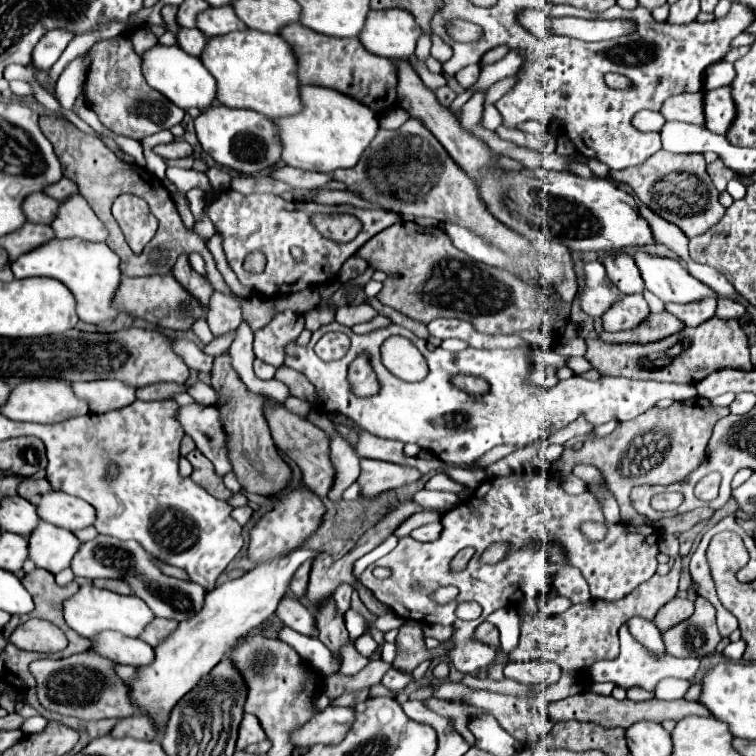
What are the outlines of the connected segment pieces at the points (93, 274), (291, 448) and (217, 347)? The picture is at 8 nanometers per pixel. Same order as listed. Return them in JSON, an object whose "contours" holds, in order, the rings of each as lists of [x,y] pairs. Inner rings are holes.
{"contours":[[[[52,239],[46,245],[22,255],[12,265],[12,273],[16,279],[26,277],[52,277],[64,283],[72,295],[76,297],[76,313],[84,323],[104,323],[114,321],[120,311],[114,307],[114,293],[120,285],[120,269],[118,255],[106,243],[88,243],[82,239]]],[[[278,405],[272,409],[266,407],[264,415],[268,419],[270,433],[272,433],[276,447],[282,449],[290,459],[296,461],[296,465],[302,471],[304,485],[310,487],[316,495],[328,495],[328,491],[332,487],[332,477],[334,477],[334,469],[328,459],[328,435],[322,429],[318,429],[316,425],[312,425],[310,421],[300,419],[294,413],[288,413],[288,409],[284,409],[284,405]]],[[[228,331],[228,333],[224,333],[222,337],[216,337],[216,339],[214,339],[210,345],[206,345],[206,347],[204,347],[204,351],[206,351],[208,355],[212,355],[212,357],[220,355],[222,351],[228,351],[228,347],[232,345],[232,339],[234,339],[234,335],[236,335],[236,333]]]]}

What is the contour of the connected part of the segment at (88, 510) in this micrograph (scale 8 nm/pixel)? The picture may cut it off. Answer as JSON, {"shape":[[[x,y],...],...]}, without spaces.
{"shape":[[[50,491],[38,499],[34,499],[38,515],[42,521],[48,521],[56,527],[64,527],[68,531],[80,531],[84,527],[94,525],[94,509],[90,503],[72,497],[68,493]]]}

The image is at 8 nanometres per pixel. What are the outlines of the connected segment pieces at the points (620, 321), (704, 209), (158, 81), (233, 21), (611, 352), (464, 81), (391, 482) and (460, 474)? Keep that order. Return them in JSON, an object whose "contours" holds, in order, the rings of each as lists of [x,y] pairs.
{"contours":[[[[626,295],[614,303],[602,317],[604,331],[626,331],[638,327],[650,315],[648,303],[642,295]]],[[[658,151],[638,167],[610,171],[610,177],[628,183],[642,203],[646,203],[666,221],[678,225],[688,239],[706,233],[706,229],[714,227],[720,221],[720,217],[726,213],[726,209],[718,201],[718,191],[714,189],[706,173],[706,163],[700,153],[674,155],[674,153]]],[[[156,45],[150,51],[146,51],[142,55],[142,73],[150,87],[160,91],[164,97],[168,97],[174,105],[178,105],[184,111],[192,107],[198,107],[204,111],[212,107],[216,99],[216,79],[204,69],[198,57],[190,57],[178,45],[172,45],[172,47]]],[[[226,5],[226,7],[210,7],[202,11],[202,15],[198,17],[198,29],[206,37],[218,37],[218,35],[226,35],[232,31],[248,29],[248,27],[238,19],[234,9]]],[[[712,317],[698,327],[686,327],[682,333],[666,337],[648,345],[608,345],[602,339],[586,339],[586,359],[600,375],[622,375],[634,379],[656,379],[670,383],[698,383],[716,369],[742,369],[752,371],[750,343],[742,325],[734,319]]],[[[470,65],[463,69],[461,69],[456,74],[456,79],[458,83],[464,88],[468,89],[468,87],[475,84],[476,78],[481,70],[481,67],[478,65]]],[[[362,459],[360,463],[362,463],[362,473],[356,483],[360,485],[362,499],[374,499],[384,491],[398,489],[420,479],[418,471],[408,469],[404,465],[394,465],[374,459]]],[[[444,467],[444,471],[458,483],[476,489],[484,479],[486,479],[486,471],[484,469],[462,469],[462,467]]]]}

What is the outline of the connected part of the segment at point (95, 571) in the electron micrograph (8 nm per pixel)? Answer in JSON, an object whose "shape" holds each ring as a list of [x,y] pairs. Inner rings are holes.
{"shape":[[[98,535],[94,541],[82,543],[82,549],[76,553],[72,561],[72,571],[76,577],[86,577],[86,579],[122,579],[130,585],[132,593],[154,611],[156,617],[164,619],[176,619],[176,621],[186,621],[196,613],[196,609],[202,609],[206,589],[194,581],[184,581],[184,579],[174,579],[170,575],[164,575],[160,567],[154,563],[154,557],[150,557],[142,545],[136,541],[120,541],[114,537]],[[112,547],[108,553],[106,549]]]}

